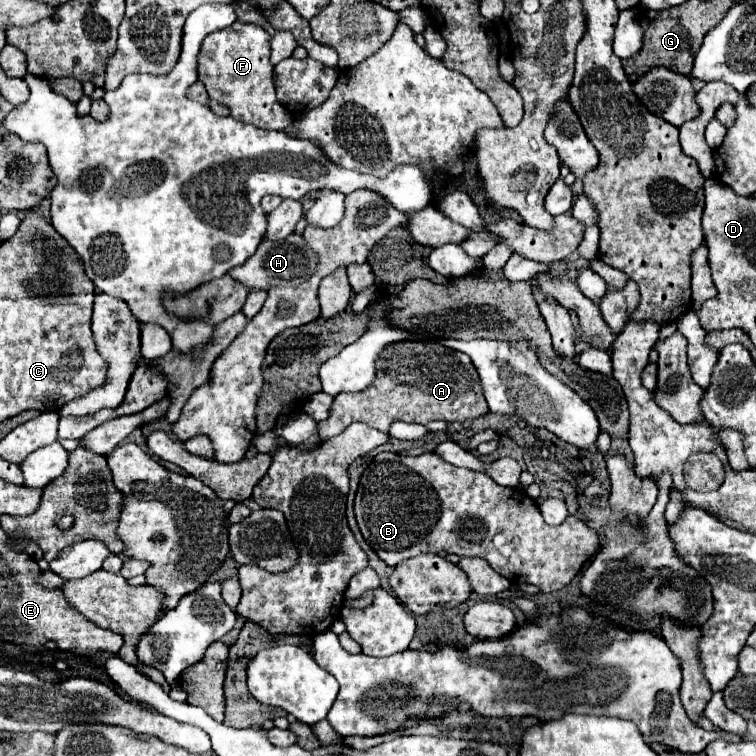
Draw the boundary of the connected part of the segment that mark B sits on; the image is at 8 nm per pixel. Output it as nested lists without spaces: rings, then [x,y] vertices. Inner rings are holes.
[[[380,452],[374,456],[360,478],[354,510],[362,536],[388,566],[396,566],[412,556],[418,556],[418,552],[438,552],[444,548],[458,556],[480,556],[488,560],[498,574],[512,580],[512,584],[534,584],[544,594],[562,590],[600,546],[596,530],[592,530],[584,520],[568,516],[560,526],[550,526],[544,522],[536,502],[522,488],[500,486],[488,474],[458,468],[432,452],[420,456]],[[502,532],[504,552],[500,552],[494,544],[494,536]]]

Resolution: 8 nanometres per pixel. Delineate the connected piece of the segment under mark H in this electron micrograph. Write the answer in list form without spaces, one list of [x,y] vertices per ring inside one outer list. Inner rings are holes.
[[[290,234],[284,240],[262,240],[258,250],[240,266],[234,266],[228,276],[236,282],[244,284],[250,290],[270,290],[274,286],[296,286],[304,282],[316,266],[316,254],[304,244],[304,238],[298,234]]]

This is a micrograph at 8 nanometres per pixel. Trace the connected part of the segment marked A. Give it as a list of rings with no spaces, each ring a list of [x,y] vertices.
[[[400,342],[380,354],[378,376],[372,388],[334,398],[328,418],[318,422],[318,434],[322,440],[328,440],[344,432],[352,422],[364,422],[380,432],[390,432],[396,420],[418,424],[434,420],[466,422],[484,414],[488,414],[488,406],[480,392],[478,374],[466,354],[434,342]]]

